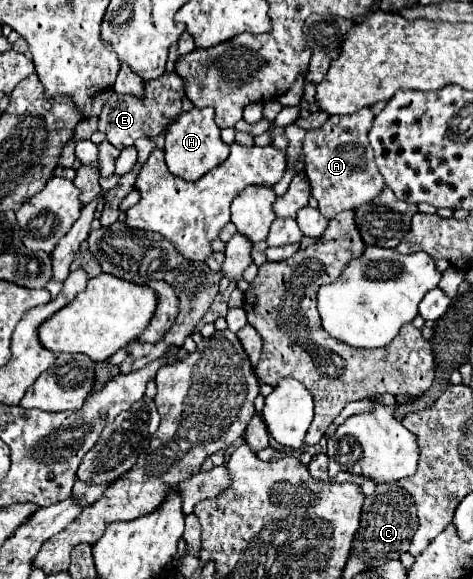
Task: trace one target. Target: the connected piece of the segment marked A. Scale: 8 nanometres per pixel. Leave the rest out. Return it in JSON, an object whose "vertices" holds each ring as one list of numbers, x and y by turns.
{"vertices":[[361,108,355,114,329,116,321,128,307,130,303,140,305,174,311,184,311,196,317,198,319,210,325,214,325,218,333,218,343,210,353,210,371,202,385,186,383,176,375,166,371,144,367,140,371,124,371,108]]}

